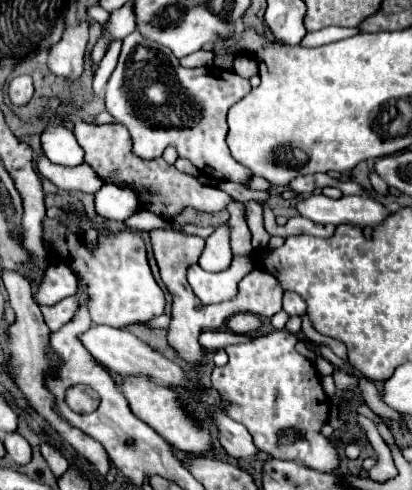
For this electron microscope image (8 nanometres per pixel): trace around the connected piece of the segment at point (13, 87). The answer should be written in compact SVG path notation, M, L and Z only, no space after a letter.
M18 76L10 82L10 88L8 88L8 94L10 94L10 100L14 106L24 106L28 104L28 100L32 98L34 94L34 88L32 88L32 78L30 76Z

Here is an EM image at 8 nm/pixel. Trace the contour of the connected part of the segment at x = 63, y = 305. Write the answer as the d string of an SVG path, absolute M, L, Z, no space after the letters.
M76 296L64 298L63 300L60 300L60 303L51 307L40 307L42 316L44 316L44 320L52 332L60 330L60 328L74 316L76 308L78 308L78 304L76 304Z

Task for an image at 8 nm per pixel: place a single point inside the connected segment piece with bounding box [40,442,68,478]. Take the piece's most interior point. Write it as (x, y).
(56, 461)

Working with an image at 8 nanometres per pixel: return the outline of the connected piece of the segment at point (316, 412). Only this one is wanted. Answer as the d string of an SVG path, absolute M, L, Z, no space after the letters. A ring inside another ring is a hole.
M272 330L246 344L228 346L230 360L226 366L212 370L212 386L228 400L226 414L248 428L260 452L274 458L300 460L318 472L336 472L340 466L338 448L320 432L332 406L322 390L318 370L296 350L298 342L300 338L288 330ZM288 428L298 430L298 434L294 442L280 444L280 434Z

